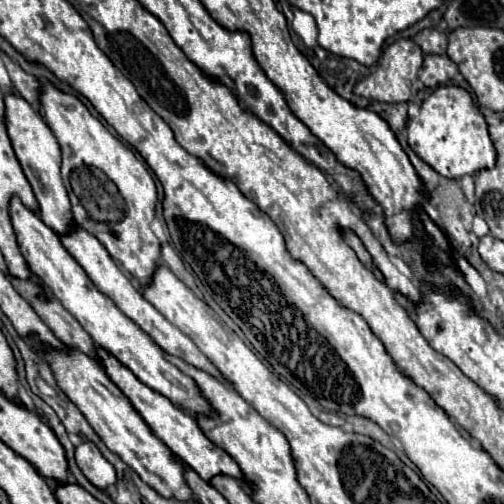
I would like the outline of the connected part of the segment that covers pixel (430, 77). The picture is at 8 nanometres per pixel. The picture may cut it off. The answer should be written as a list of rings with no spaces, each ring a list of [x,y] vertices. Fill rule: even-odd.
[[[425,55],[419,79],[425,87],[439,87],[457,75],[457,65],[447,55]]]

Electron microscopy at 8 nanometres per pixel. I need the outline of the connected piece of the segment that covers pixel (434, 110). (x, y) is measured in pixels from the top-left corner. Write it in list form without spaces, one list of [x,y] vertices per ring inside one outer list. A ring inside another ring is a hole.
[[[443,85],[435,89],[421,105],[417,117],[407,125],[409,147],[433,167],[439,175],[459,179],[473,175],[481,169],[495,167],[495,147],[487,133],[487,123],[481,111],[475,107],[471,95],[455,85]]]

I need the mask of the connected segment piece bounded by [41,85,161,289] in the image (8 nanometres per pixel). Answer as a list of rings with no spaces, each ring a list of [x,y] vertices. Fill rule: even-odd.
[[[45,85],[41,89],[41,107],[63,153],[61,175],[75,222],[97,237],[139,289],[145,289],[161,265],[161,241],[151,229],[157,205],[153,177],[135,153],[111,135],[77,97]],[[87,215],[93,223],[87,220]]]

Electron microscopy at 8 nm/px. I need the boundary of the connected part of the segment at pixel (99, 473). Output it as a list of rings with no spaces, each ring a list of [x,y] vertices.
[[[83,439],[81,445],[75,447],[75,461],[77,467],[83,471],[83,475],[99,489],[109,489],[111,485],[115,485],[117,475],[113,465],[101,455],[101,451],[97,449],[95,443],[89,443],[87,439]]]

